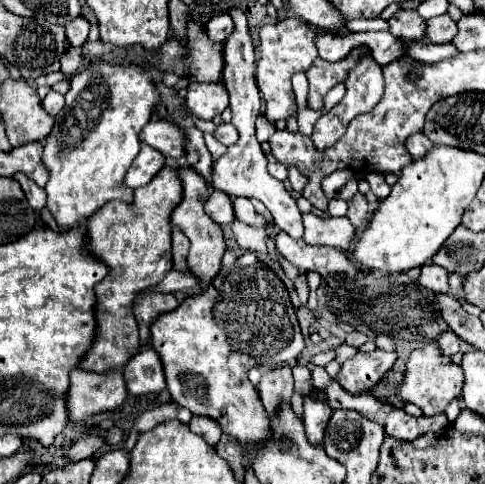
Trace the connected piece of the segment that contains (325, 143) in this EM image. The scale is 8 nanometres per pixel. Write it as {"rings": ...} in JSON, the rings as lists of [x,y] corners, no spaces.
{"rings":[[[368,53],[368,55],[362,55],[362,59],[358,61],[358,65],[354,69],[350,69],[348,73],[348,79],[344,81],[346,85],[346,95],[344,99],[332,107],[326,115],[322,115],[318,121],[316,121],[316,127],[314,127],[314,133],[312,133],[312,141],[314,141],[314,147],[316,149],[328,149],[332,147],[348,129],[348,123],[362,115],[362,113],[368,113],[376,107],[376,103],[382,99],[384,95],[384,77],[382,77],[382,65],[374,61],[374,57]]]}

